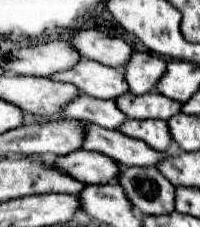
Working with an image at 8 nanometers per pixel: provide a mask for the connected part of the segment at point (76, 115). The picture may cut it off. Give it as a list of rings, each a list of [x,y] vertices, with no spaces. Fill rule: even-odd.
[[[79,95],[73,103],[67,105],[65,117],[89,121],[95,125],[101,125],[105,129],[119,129],[123,121],[127,119],[123,111],[119,111],[115,101],[103,101],[103,99],[91,99],[89,95]]]

